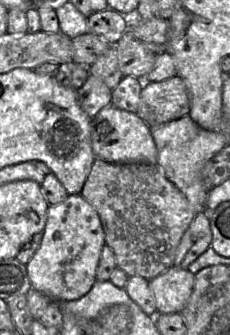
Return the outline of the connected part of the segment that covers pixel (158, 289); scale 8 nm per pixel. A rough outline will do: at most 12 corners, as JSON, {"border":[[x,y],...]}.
{"border":[[188,269],[149,280],[157,314],[180,313],[194,286]]}

